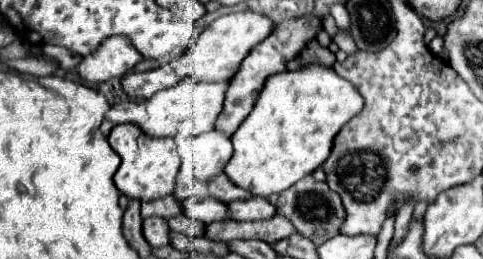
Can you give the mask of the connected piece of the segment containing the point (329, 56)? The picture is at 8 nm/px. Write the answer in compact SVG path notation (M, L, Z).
M315 38L307 42L307 46L303 48L303 52L299 56L295 56L289 64L287 64L287 70L295 70L295 68L301 68L303 64L309 64L309 62L321 62L321 64L327 64L327 66L333 66L335 64L335 54L329 50L329 48L323 48Z

